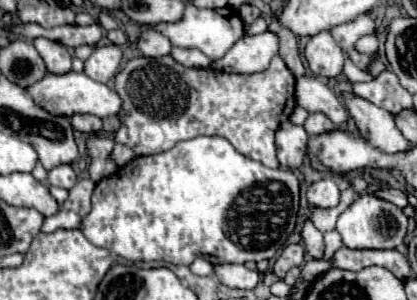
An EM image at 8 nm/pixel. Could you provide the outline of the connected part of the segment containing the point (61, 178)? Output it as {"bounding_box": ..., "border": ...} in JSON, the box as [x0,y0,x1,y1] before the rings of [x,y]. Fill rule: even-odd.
{"bounding_box":[49,165,77,191],"border":[[[59,165],[49,171],[49,185],[53,187],[63,187],[69,191],[75,183],[77,183],[77,175],[71,169],[71,165]]]}

